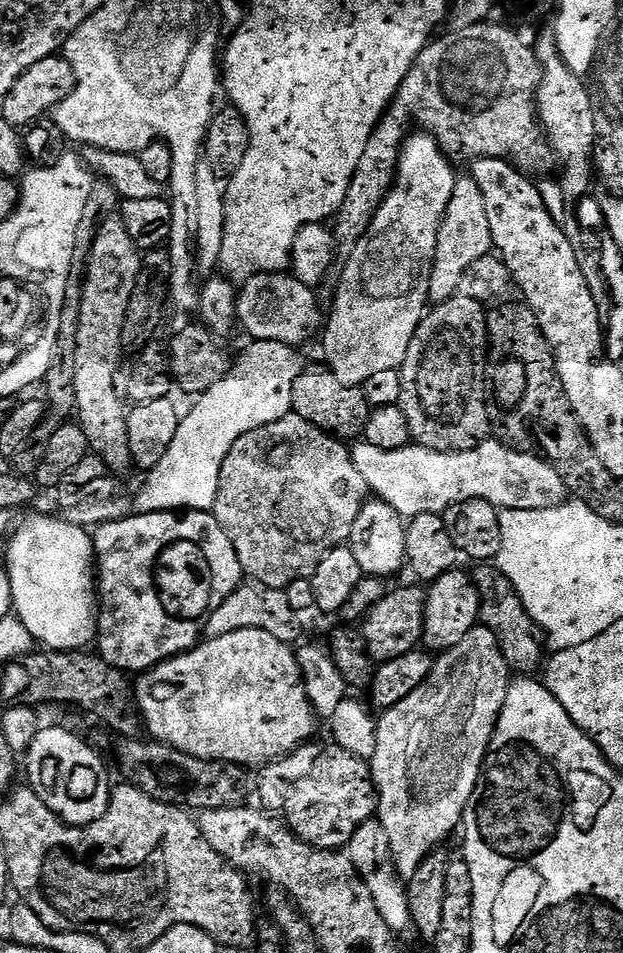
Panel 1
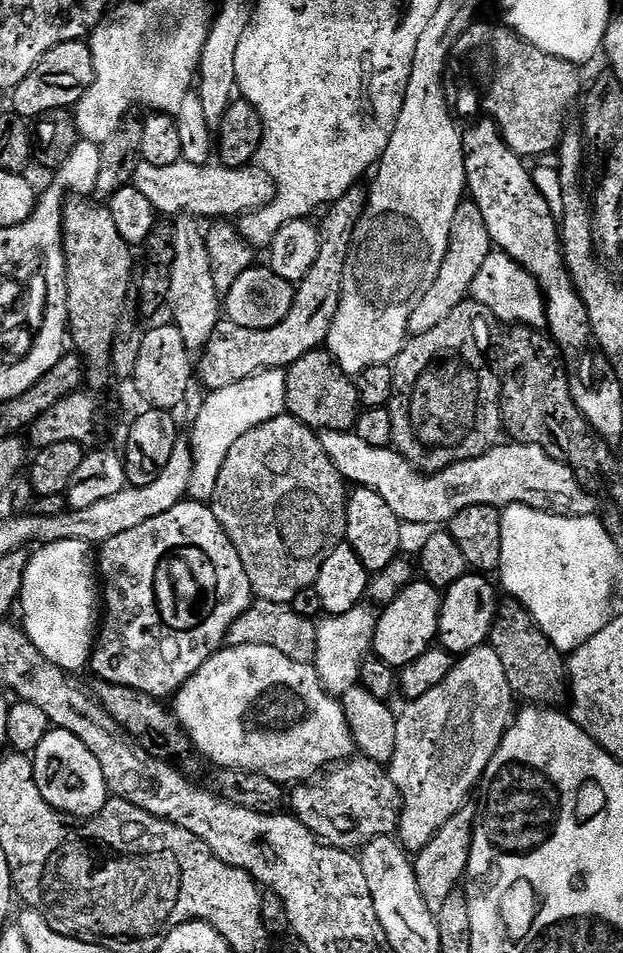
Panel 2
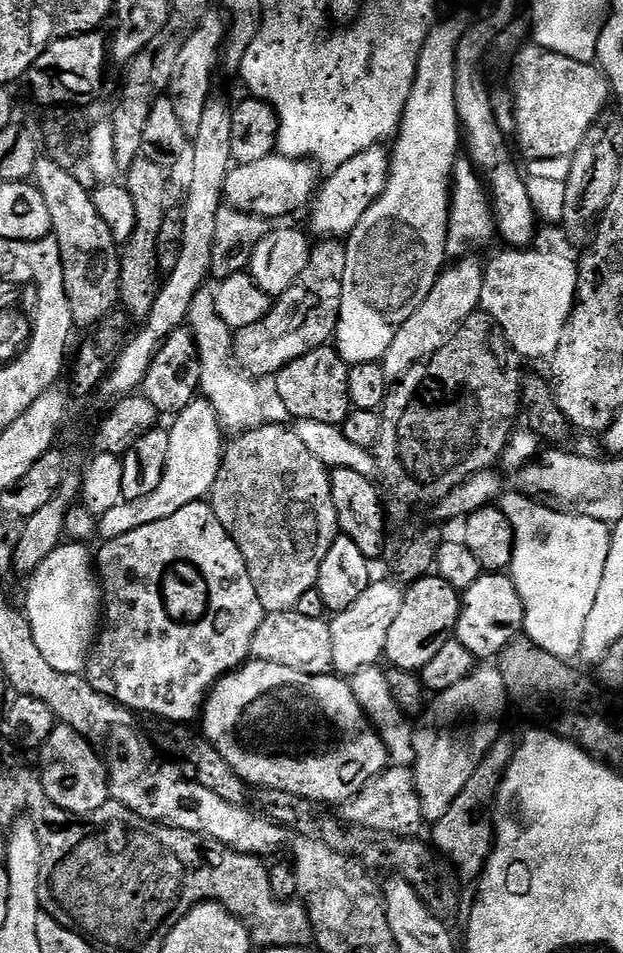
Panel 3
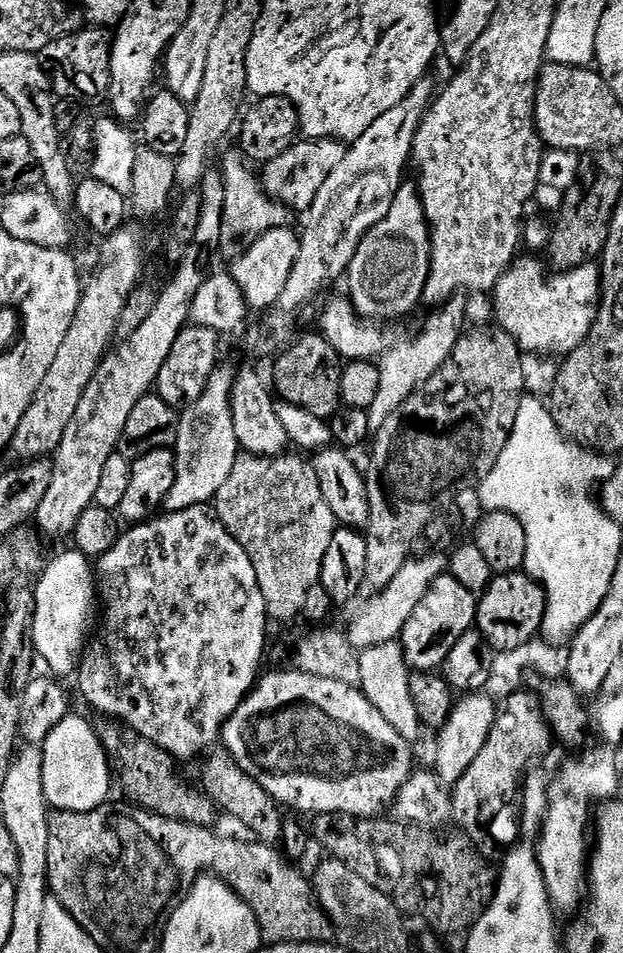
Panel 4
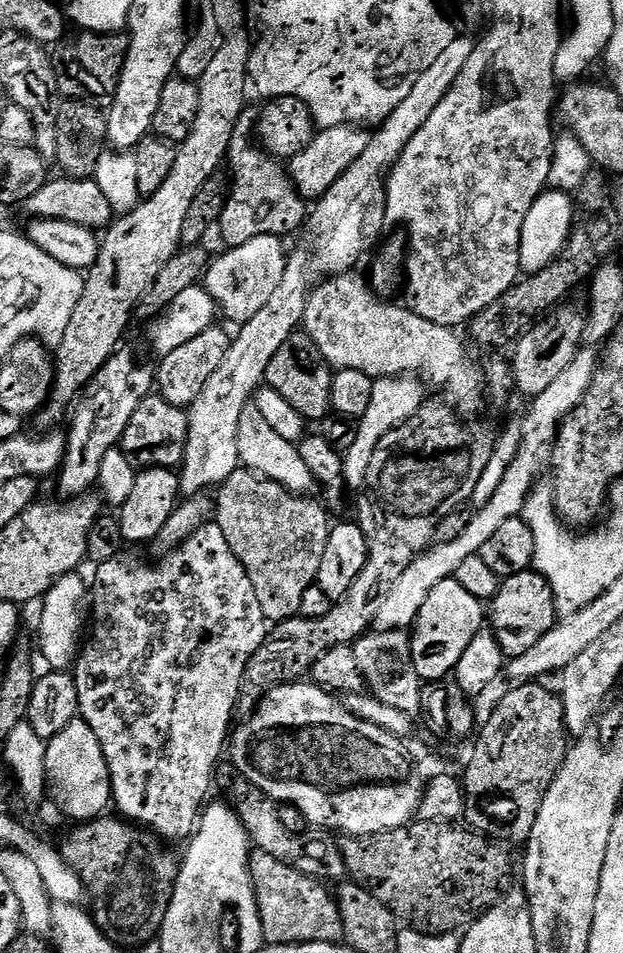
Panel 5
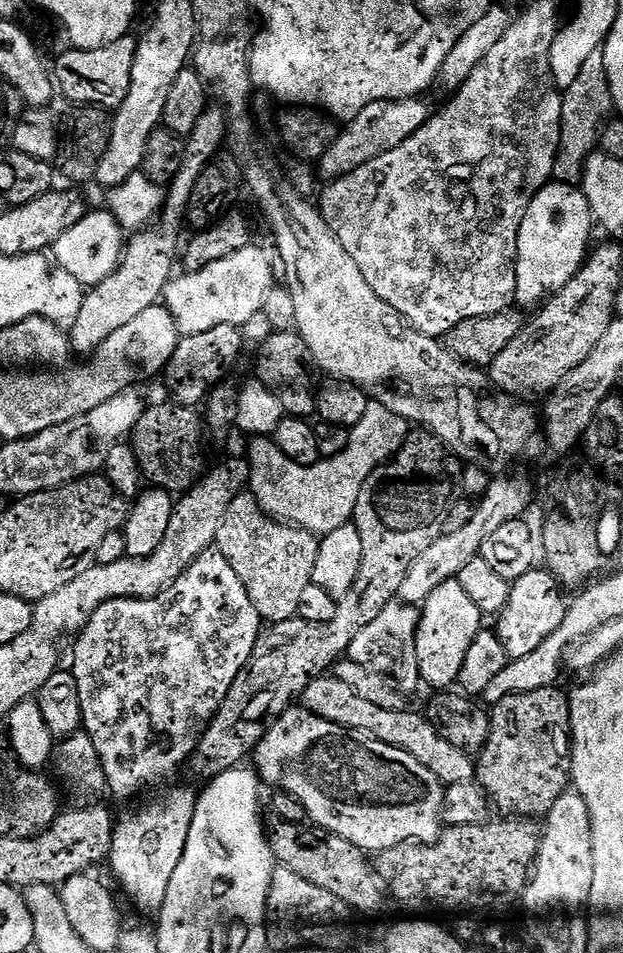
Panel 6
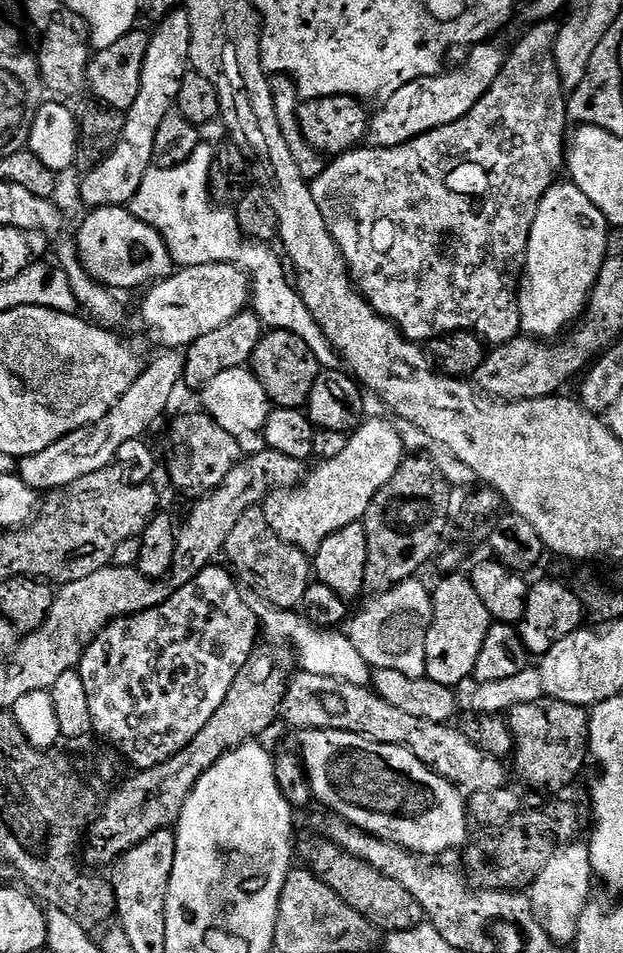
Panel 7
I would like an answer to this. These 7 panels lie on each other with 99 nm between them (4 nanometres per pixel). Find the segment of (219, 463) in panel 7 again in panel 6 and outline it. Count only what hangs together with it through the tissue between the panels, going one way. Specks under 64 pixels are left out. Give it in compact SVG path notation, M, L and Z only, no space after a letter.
M167 402L168 404L156 404L145 407L143 414L138 418L138 422L130 433L130 443L136 451L136 457L141 469L152 476L156 476L155 483L169 490L187 490L200 479L205 471L204 456L200 453L200 447L204 444L204 432L206 424L202 419L201 413L196 408L187 408L185 404Z

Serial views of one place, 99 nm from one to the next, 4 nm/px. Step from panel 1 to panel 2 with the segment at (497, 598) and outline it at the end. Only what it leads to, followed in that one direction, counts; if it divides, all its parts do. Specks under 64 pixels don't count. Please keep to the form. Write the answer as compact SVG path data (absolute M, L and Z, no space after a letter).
M515 602L501 603L496 620L492 624L490 647L498 654L506 670L506 682L510 682L513 697L520 696L532 706L556 706L569 691L566 679L566 660L551 644L546 634L537 628L532 615Z

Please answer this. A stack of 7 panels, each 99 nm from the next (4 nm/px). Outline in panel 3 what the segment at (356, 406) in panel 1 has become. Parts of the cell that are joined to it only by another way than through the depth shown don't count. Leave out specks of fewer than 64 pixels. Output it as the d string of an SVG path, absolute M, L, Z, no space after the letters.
M325 346L318 350L310 350L310 354L294 358L294 362L290 362L282 371L276 373L276 396L280 399L281 406L292 415L293 421L309 420L343 425L353 410L348 381L349 367L335 347Z

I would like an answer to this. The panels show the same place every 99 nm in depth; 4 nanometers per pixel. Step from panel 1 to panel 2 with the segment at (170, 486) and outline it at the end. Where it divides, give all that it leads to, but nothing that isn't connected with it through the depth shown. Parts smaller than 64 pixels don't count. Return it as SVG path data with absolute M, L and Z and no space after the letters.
M281 369L259 372L248 379L243 379L242 382L223 387L222 390L211 392L206 396L207 399L198 412L188 441L192 449L192 468L187 493L189 499L200 503L211 501L222 463L225 462L234 442L238 442L243 434L287 411L286 376L287 373Z

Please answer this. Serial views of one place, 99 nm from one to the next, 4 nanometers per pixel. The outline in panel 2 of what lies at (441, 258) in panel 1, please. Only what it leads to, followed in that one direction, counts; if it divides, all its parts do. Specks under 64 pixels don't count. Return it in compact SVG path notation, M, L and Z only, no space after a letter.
M471 198L465 199L464 203L454 210L454 222L450 222L450 242L446 250L446 258L438 270L438 278L434 278L434 286L426 290L422 302L410 314L408 331L412 336L426 334L426 330L434 330L454 306L458 306L464 300L469 299L471 283L477 277L479 270L485 265L488 255L494 251L494 245L490 238L490 230L486 230L486 221L482 218L482 210Z

